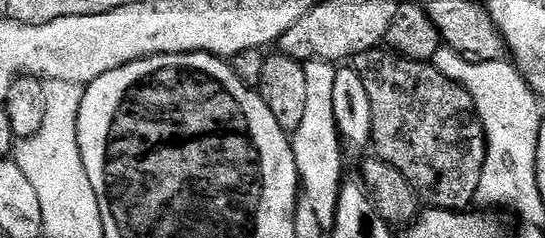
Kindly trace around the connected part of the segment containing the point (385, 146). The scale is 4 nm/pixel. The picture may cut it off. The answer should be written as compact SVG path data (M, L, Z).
M389 49L355 55L352 66L362 74L364 89L368 89L368 101L372 101L372 147L378 150L375 151L377 158L404 173L430 207L439 207L441 211L466 211L469 203L473 204L478 198L488 150L474 98L461 85L444 77L433 62L412 61Z

